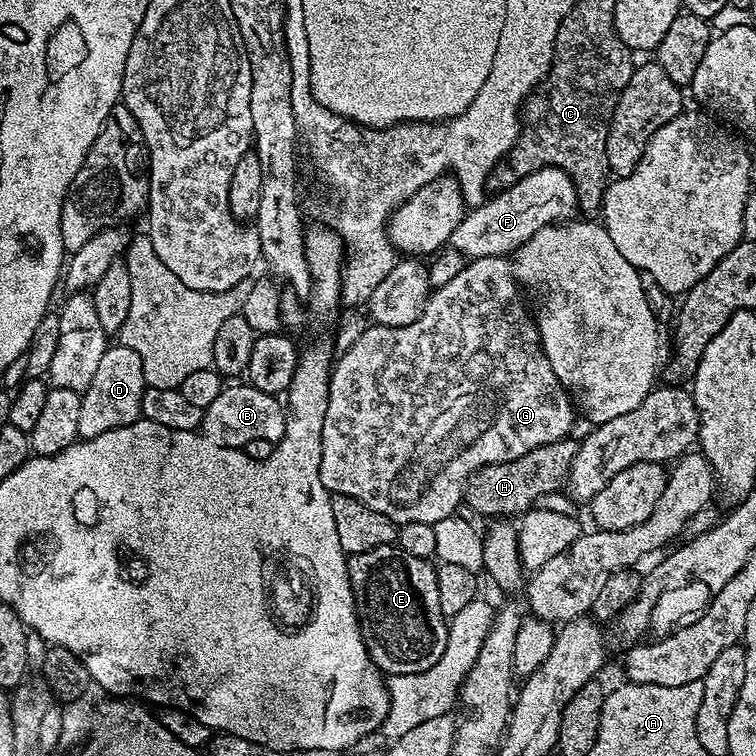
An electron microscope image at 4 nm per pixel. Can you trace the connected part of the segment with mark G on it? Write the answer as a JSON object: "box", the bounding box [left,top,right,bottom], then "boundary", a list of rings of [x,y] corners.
{"box":[320,256,574,526],"boundary":[[[491,256],[468,260],[465,265],[461,272],[454,273],[436,293],[433,291],[427,297],[424,312],[416,321],[397,328],[367,327],[348,350],[339,353],[331,371],[326,423],[322,425],[320,463],[322,486],[326,486],[330,494],[358,498],[358,502],[370,506],[370,510],[378,510],[378,514],[390,518],[397,526],[410,522],[426,522],[434,525],[442,521],[442,518],[457,515],[456,507],[461,507],[464,488],[476,472],[492,463],[510,462],[511,459],[522,458],[522,454],[530,454],[530,450],[538,446],[563,440],[571,433],[568,431],[572,428],[574,405],[566,389],[558,382],[546,358],[544,347],[540,344],[540,331],[536,328],[533,313],[522,295],[522,289],[512,275],[511,263],[503,256]]]}

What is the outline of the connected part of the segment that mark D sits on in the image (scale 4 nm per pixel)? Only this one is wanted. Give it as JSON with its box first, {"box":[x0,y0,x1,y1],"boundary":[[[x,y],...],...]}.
{"box":[78,343,145,439],"boundary":[[[113,343],[102,354],[94,379],[81,395],[82,411],[78,413],[80,439],[98,438],[98,434],[106,434],[106,430],[118,430],[141,419],[140,407],[145,389],[142,358],[138,358],[138,354],[134,354],[134,350],[126,345]]]}

